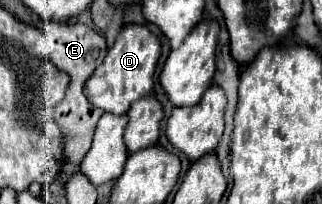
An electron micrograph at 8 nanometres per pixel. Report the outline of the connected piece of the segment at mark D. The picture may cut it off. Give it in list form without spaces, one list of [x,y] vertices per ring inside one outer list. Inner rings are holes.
[[[124,25],[116,35],[114,45],[108,49],[102,65],[86,81],[88,101],[114,115],[126,113],[134,101],[152,91],[156,63],[160,55],[160,39],[146,25]]]

